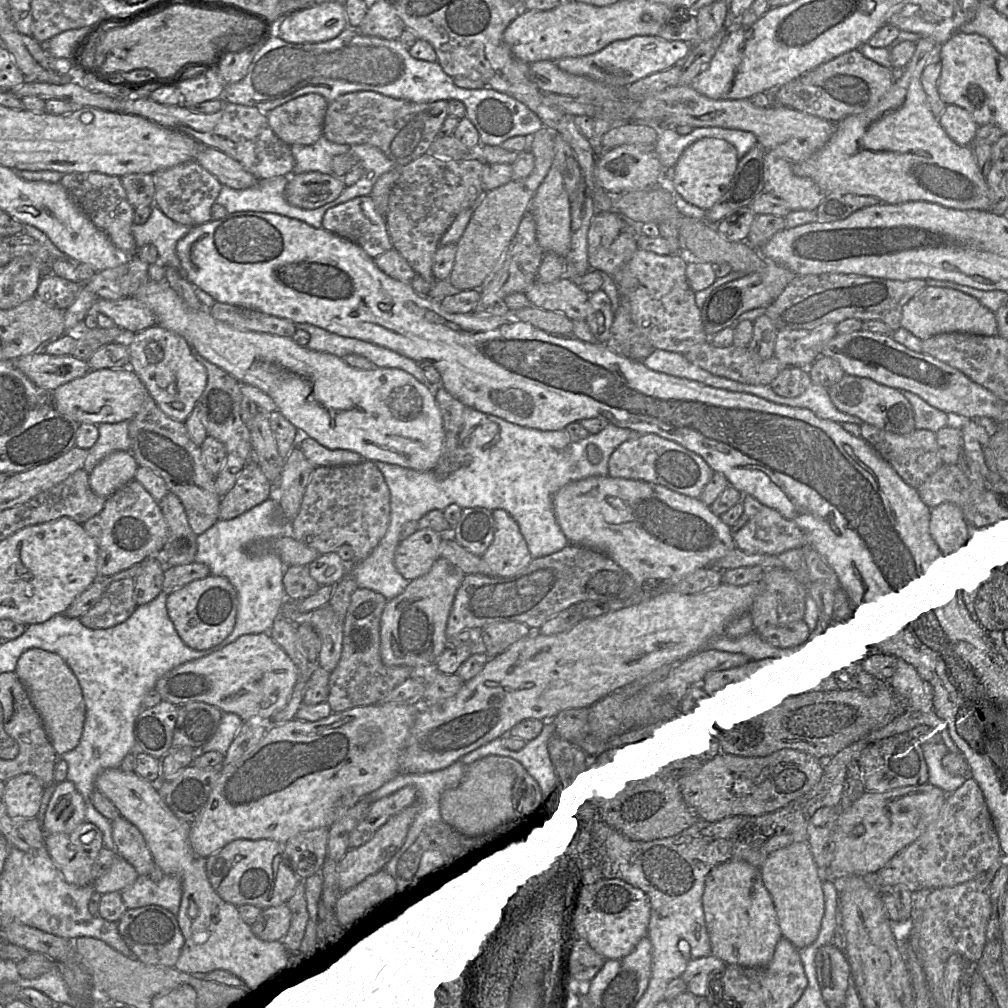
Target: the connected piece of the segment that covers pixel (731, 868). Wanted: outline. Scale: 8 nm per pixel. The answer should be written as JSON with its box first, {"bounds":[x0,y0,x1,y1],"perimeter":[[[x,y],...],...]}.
{"bounds":[702,859,782,968],"perimeter":[[[734,859],[718,864],[706,877],[702,906],[711,955],[727,965],[749,968],[762,967],[771,961],[782,934],[760,868]]]}

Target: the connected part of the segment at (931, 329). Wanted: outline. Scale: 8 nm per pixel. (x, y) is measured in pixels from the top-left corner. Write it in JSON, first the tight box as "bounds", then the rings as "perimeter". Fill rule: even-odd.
{"bounds":[901,286,998,341],"perimeter":[[[926,286],[903,306],[901,327],[922,341],[952,332],[980,336],[998,335],[994,312],[984,307],[976,298],[955,289],[933,286]]]}

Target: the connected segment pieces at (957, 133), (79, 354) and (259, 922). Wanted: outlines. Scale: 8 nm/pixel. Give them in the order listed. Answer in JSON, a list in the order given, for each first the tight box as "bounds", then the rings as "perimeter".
[{"bounds":[938,104,978,146],"perimeter":[[[947,104],[938,121],[954,142],[971,146],[978,124],[966,110],[954,104]]]},{"bounds":[64,324,124,362],"perimeter":[[[83,324],[80,329],[73,329],[64,334],[69,334],[72,338],[76,339],[72,356],[87,362],[98,348],[109,343],[114,343],[116,338],[124,331],[118,326],[88,329]]]},{"bounds":[250,903,291,942],"perimeter":[[[287,903],[262,909],[256,921],[250,925],[253,934],[263,941],[282,942],[291,925],[291,912]]]}]

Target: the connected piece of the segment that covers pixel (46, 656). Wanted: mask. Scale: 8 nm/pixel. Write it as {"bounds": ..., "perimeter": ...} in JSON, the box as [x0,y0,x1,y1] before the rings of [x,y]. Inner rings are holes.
{"bounds":[14,648,86,756],"perimeter":[[[31,648],[21,654],[14,672],[39,713],[55,753],[61,756],[73,750],[82,735],[86,709],[81,687],[66,662],[56,653]]]}

